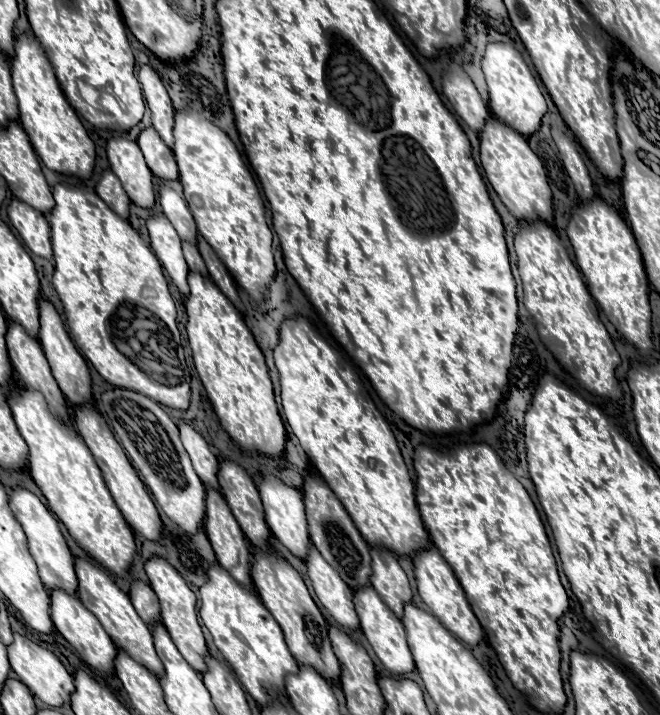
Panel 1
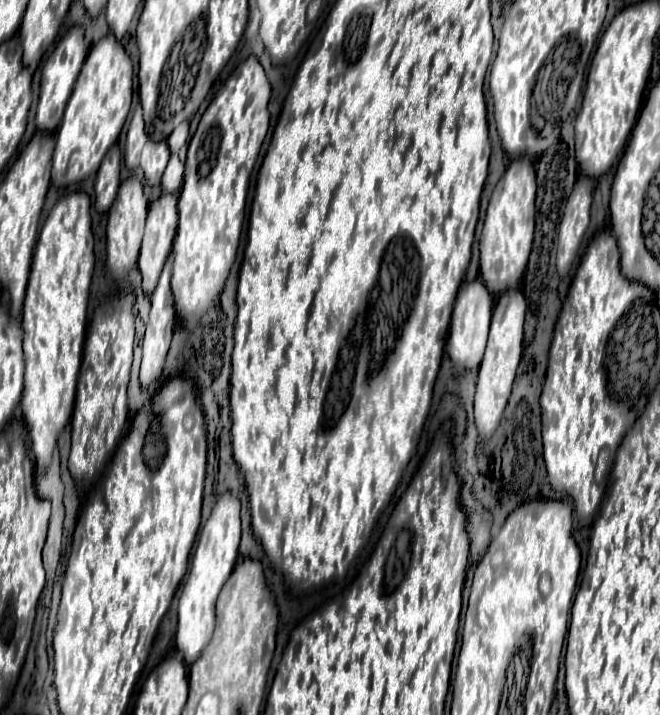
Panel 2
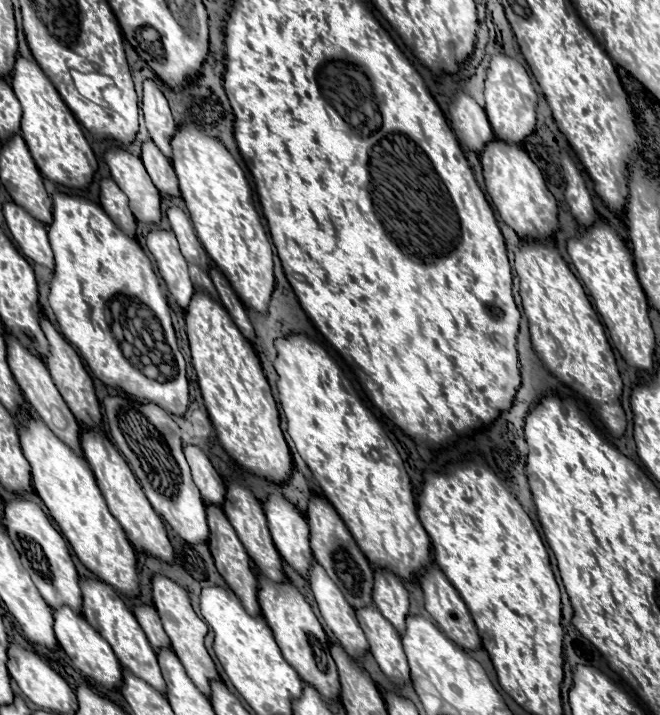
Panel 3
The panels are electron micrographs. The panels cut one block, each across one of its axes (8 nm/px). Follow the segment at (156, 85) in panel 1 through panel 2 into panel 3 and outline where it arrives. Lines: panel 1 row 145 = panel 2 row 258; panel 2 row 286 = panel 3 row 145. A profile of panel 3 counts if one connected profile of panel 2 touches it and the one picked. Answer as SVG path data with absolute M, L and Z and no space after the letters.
M144 80L144 96L142 96L142 112L146 120L146 128L150 132L152 142L160 148L160 152L170 158L172 148L170 140L176 134L176 124L170 114L168 102L164 94L158 90L158 86L152 80Z

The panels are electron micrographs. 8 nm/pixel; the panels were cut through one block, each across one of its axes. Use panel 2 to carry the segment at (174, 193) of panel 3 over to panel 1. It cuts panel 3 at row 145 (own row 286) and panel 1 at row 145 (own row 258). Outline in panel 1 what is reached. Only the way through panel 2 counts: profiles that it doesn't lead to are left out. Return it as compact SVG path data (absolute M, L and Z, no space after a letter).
M146 128L138 136L138 146L144 152L144 158L148 162L148 168L154 176L164 180L178 180L178 166L174 162L174 154L164 142L160 142L160 136L156 130Z

